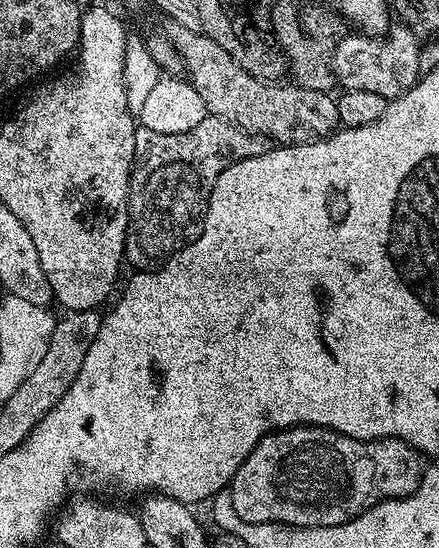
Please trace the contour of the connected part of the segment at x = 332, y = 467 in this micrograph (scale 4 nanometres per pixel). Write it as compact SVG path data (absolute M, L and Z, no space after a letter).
M301 425L299 427L286 427L279 431L269 431L267 435L260 438L255 449L246 457L246 461L242 461L238 473L234 473L230 484L234 509L247 523L282 523L285 527L329 527L345 523L353 519L355 515L362 514L366 508L373 507L376 503L383 503L386 499L401 499L415 493L420 484L422 467L412 463L412 459L407 453L409 454L399 439L351 439L350 436L332 431L328 427Z

